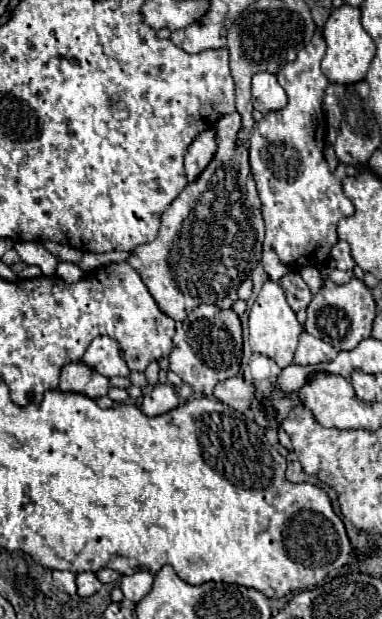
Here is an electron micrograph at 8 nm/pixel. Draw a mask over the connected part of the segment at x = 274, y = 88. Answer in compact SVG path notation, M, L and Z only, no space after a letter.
M271 73L253 75L253 107L261 113L279 111L287 103L285 89L277 83L277 77Z

